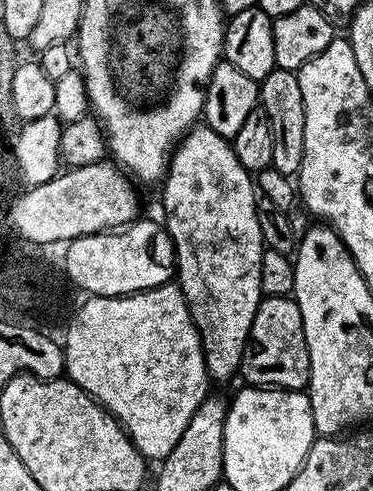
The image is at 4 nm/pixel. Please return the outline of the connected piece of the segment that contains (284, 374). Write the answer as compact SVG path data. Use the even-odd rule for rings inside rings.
M262 297L259 308L255 312L255 320L251 324L249 343L245 345L245 355L241 361L240 377L245 377L250 387L276 388L278 390L304 391L309 385L309 349L303 332L303 316L299 312L296 301L292 297Z

